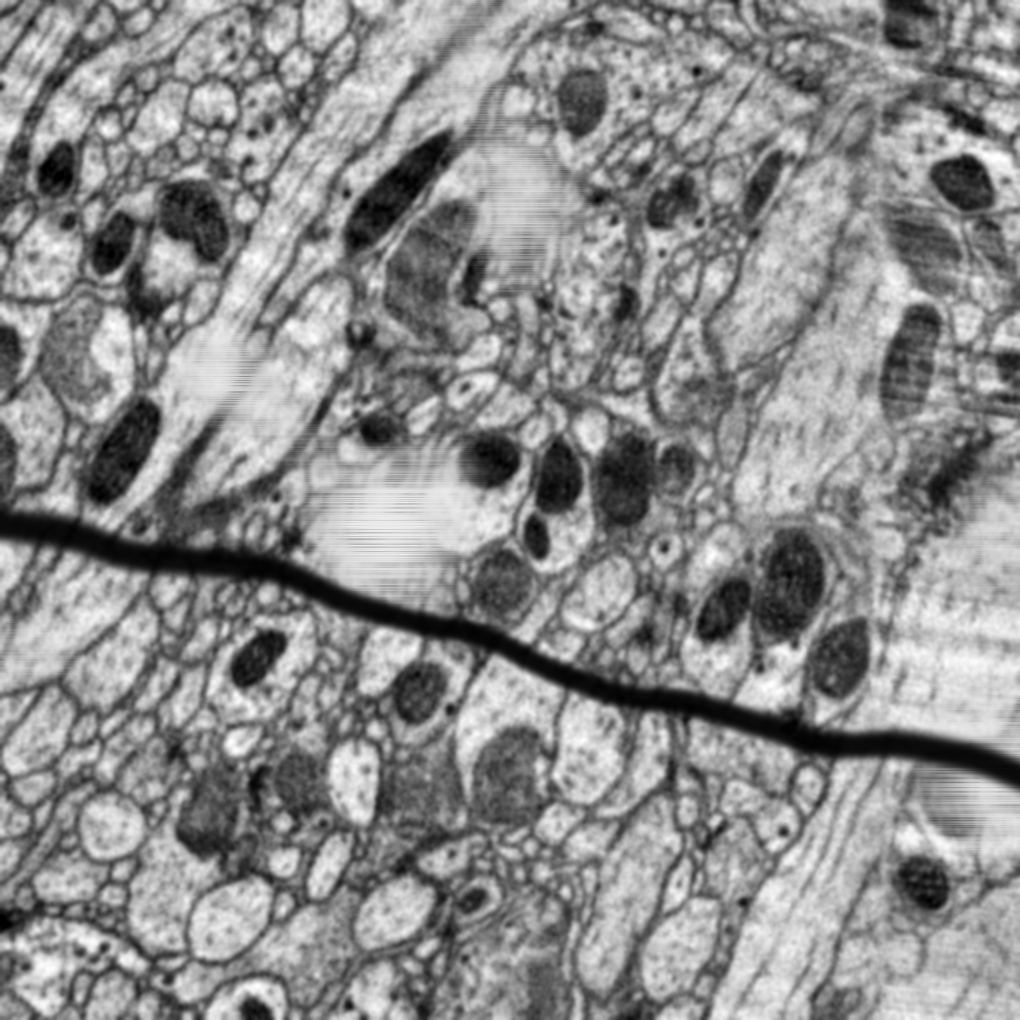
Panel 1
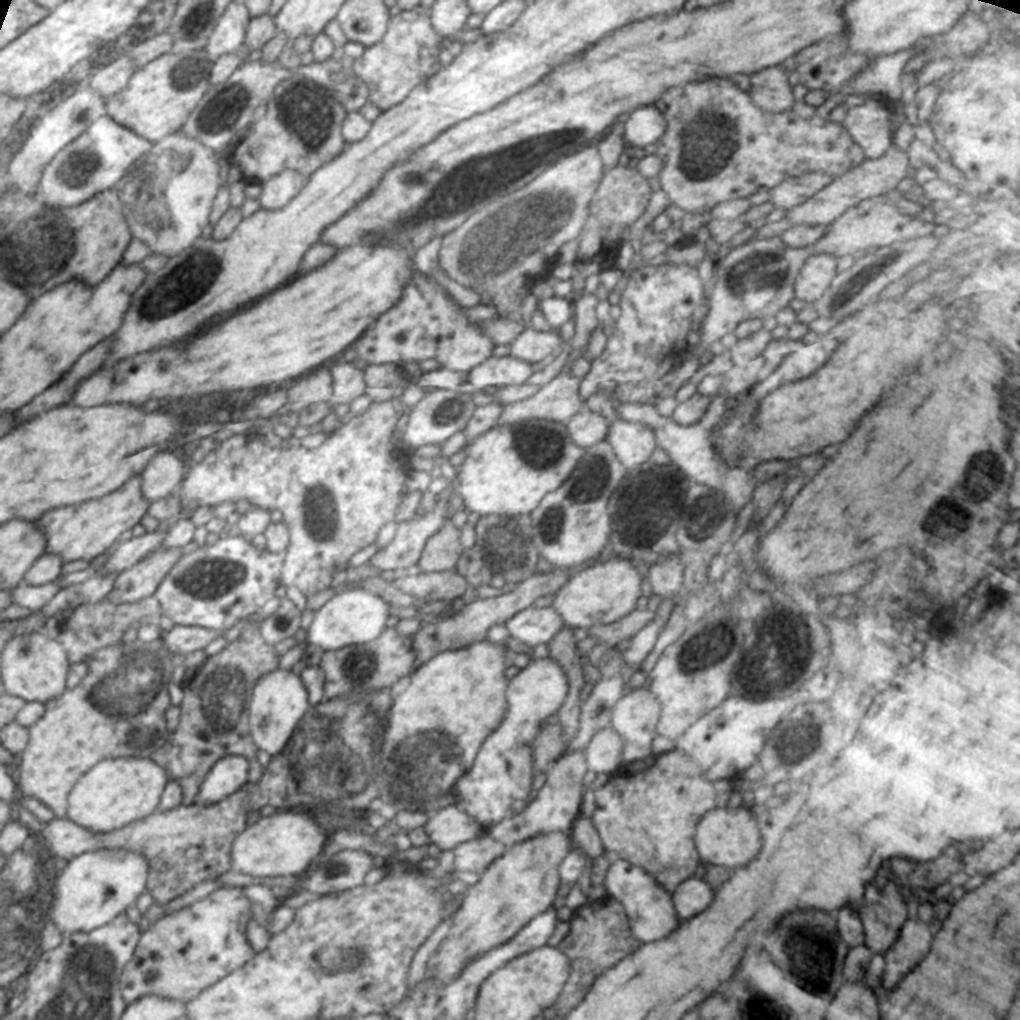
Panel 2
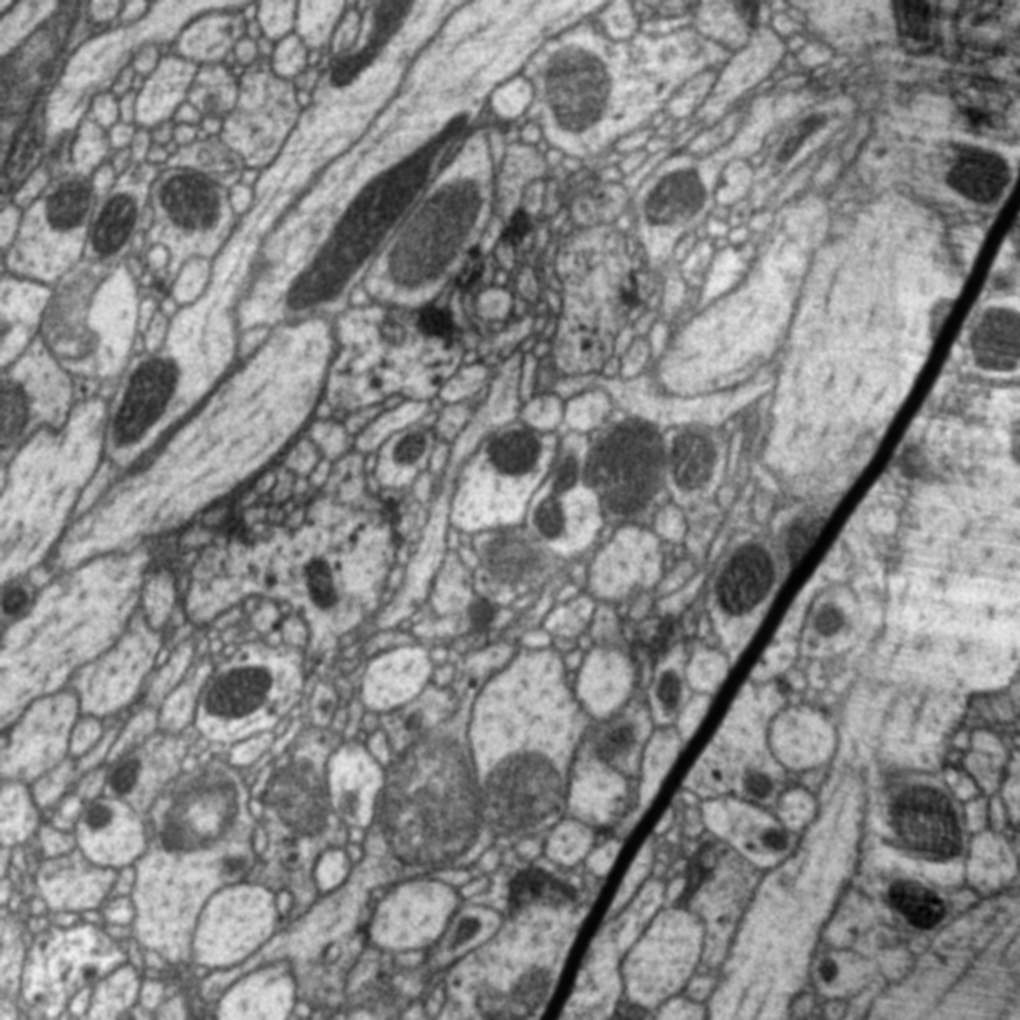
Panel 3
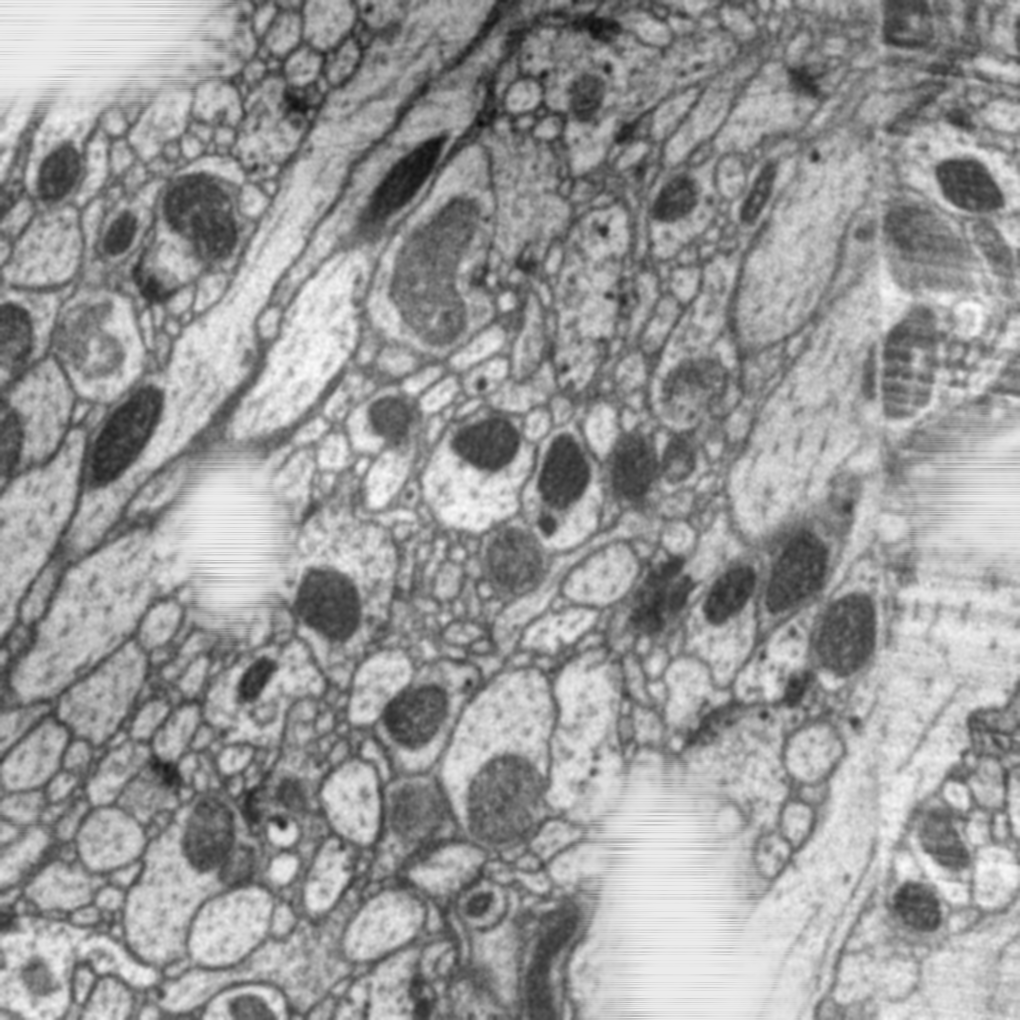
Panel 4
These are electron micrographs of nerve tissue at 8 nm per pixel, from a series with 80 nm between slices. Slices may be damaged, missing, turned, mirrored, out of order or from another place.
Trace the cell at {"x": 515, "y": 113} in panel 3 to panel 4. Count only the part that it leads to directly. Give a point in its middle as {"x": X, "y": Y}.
{"x": 525, "y": 96}

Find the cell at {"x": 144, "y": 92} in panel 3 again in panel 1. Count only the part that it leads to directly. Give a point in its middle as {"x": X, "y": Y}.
{"x": 159, "y": 121}

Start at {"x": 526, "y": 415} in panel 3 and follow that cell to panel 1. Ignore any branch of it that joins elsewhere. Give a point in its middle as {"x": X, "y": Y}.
{"x": 534, "y": 433}

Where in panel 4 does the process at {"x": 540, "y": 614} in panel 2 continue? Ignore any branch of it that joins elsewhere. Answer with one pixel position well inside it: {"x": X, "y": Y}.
{"x": 550, "y": 635}

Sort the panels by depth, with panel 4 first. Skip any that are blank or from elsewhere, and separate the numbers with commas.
4, 1, 2, 3

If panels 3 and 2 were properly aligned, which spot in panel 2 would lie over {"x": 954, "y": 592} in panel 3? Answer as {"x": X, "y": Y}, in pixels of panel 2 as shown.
{"x": 922, "y": 752}

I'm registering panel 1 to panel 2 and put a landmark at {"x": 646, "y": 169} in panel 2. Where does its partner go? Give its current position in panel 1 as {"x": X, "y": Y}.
{"x": 528, "y": 142}

